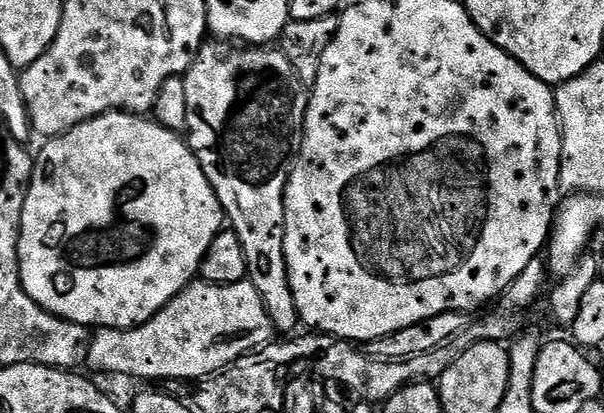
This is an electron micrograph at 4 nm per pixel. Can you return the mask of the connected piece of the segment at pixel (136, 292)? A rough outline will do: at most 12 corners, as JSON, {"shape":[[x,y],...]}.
{"shape":[[176,131],[48,138],[19,275],[131,330],[196,281],[223,205]]}

